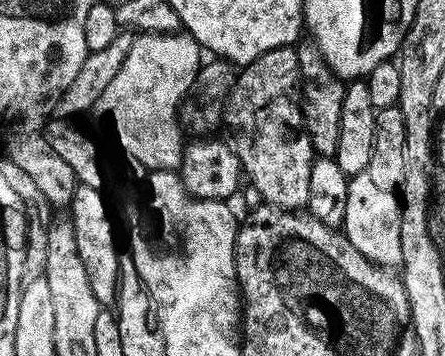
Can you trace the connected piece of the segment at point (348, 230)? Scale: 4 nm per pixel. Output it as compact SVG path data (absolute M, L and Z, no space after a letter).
M368 171L357 173L349 178L345 224L345 238L352 243L355 251L382 267L389 267L400 262L399 251L399 219L401 218L401 202L398 194L392 189L384 189L371 183Z

